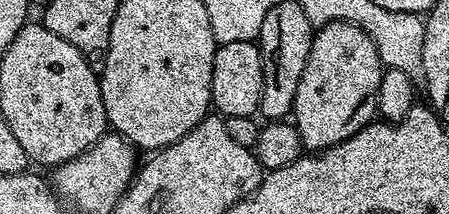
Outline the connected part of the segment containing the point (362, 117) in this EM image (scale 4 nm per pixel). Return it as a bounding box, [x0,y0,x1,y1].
[292,21,384,151]

